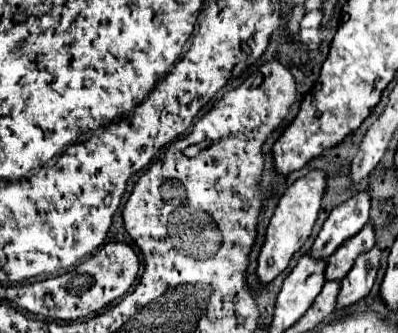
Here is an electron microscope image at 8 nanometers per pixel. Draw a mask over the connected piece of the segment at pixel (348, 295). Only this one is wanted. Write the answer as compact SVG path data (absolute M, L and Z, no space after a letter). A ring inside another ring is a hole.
M373 247L371 251L361 253L355 259L353 269L343 277L343 285L341 285L341 293L339 293L339 301L337 301L339 309L345 309L369 295L369 291L375 283L375 277L377 277L377 269L367 271L367 261L371 261L377 267L379 259L381 259L379 247Z

